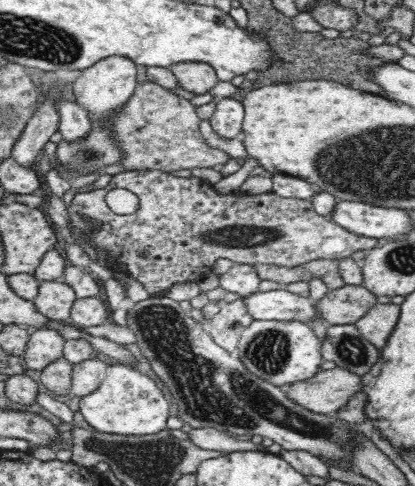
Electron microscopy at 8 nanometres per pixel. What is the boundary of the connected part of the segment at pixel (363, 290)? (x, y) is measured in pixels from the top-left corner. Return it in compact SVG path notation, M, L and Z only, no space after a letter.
M362 284L329 290L315 306L330 325L355 324L376 303L377 296Z

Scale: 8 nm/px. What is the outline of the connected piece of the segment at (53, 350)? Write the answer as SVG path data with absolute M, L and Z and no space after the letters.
M47 326L35 329L29 336L26 350L22 355L28 368L41 371L46 364L63 356L65 338Z

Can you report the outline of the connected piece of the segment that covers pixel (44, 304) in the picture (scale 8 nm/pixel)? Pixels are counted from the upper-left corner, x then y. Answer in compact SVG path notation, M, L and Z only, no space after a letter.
M62 279L40 281L34 304L44 316L52 320L68 320L76 291Z

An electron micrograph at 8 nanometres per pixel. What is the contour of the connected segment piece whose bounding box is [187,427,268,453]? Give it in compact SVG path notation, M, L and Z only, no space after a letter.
M192 428L187 434L188 440L204 450L221 453L236 451L268 452L268 448L262 444L256 444L253 441L240 441L236 439L236 436L220 432L215 428Z

